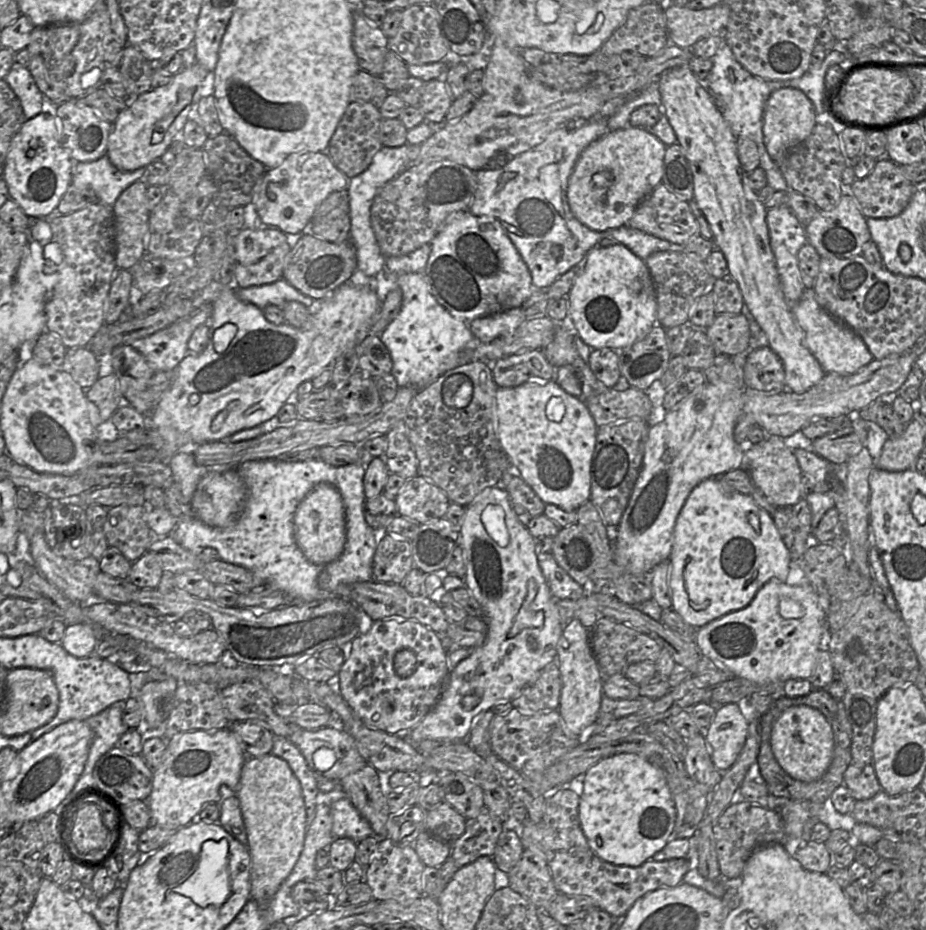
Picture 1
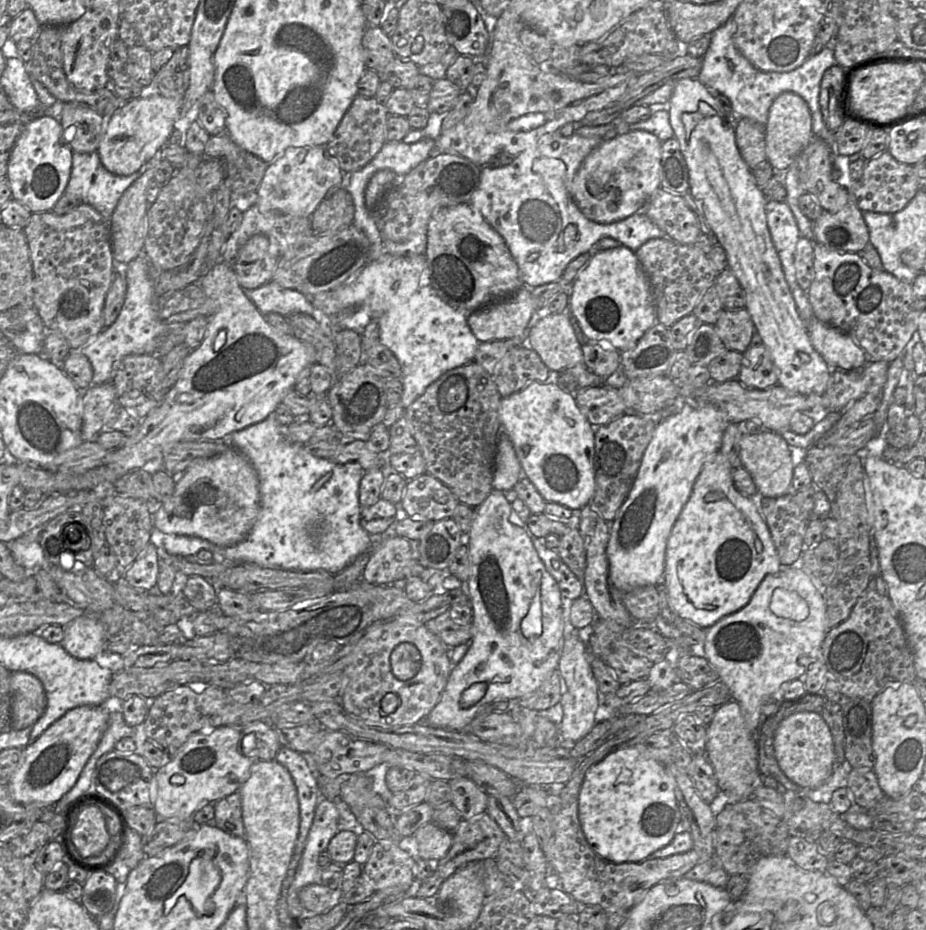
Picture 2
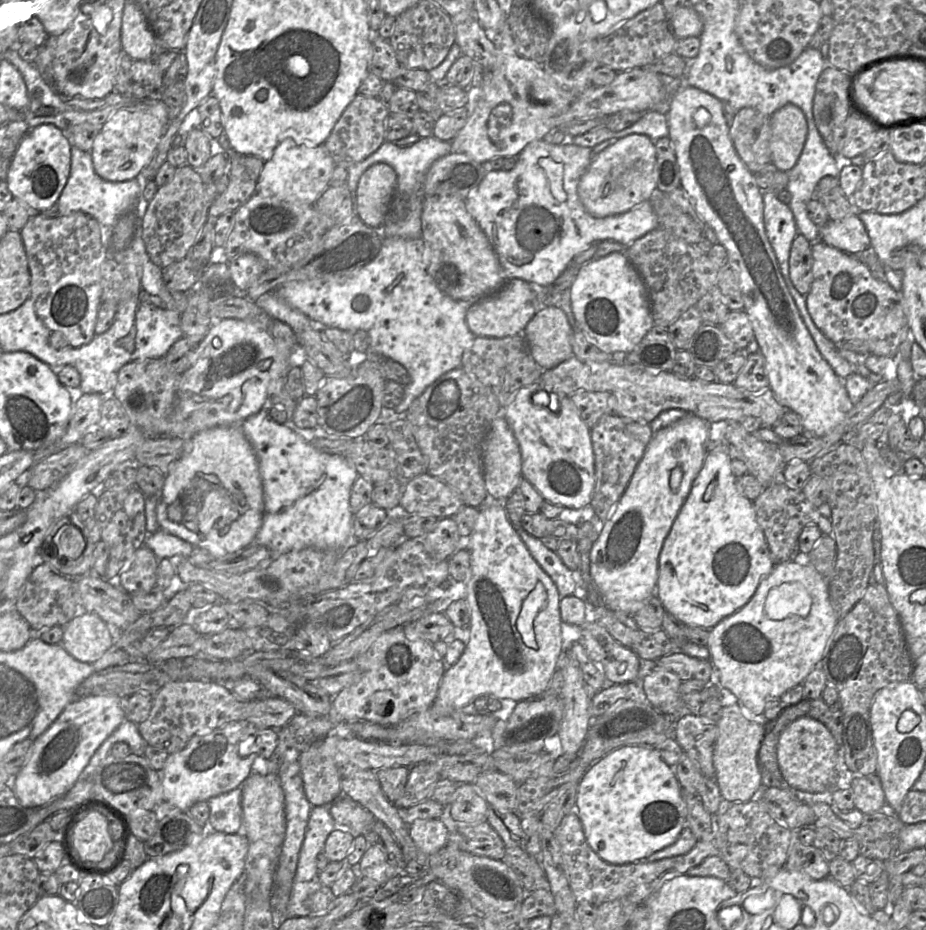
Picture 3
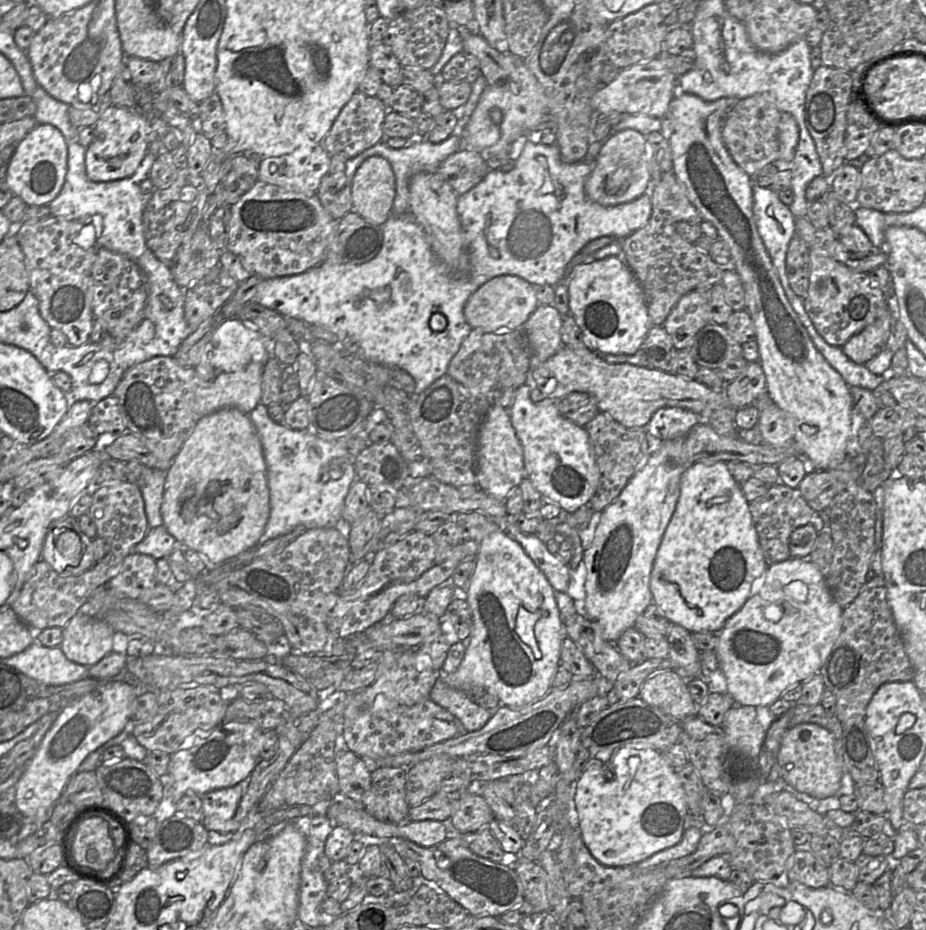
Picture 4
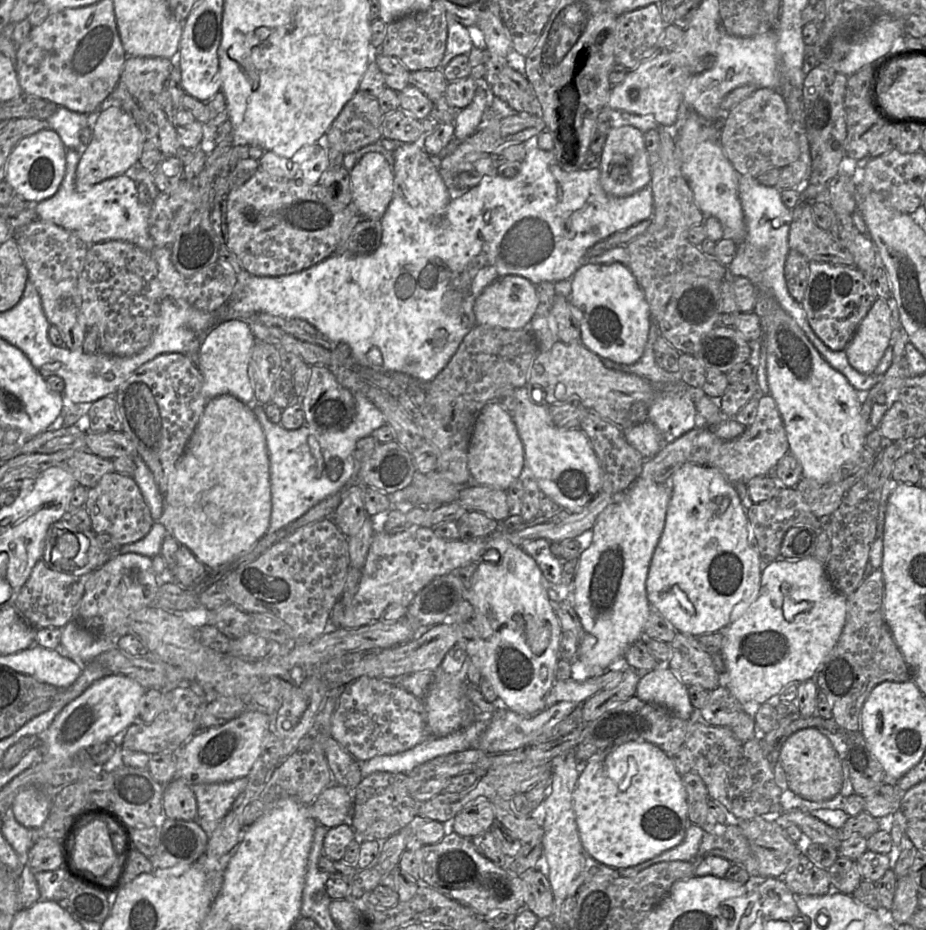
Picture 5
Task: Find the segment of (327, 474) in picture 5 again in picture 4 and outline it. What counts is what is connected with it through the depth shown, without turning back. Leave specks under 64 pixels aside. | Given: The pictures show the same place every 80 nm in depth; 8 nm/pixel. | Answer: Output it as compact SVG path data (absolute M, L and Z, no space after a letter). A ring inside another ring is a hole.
M259 403L248 415L256 427L263 447L270 495L270 515L259 542L277 538L298 526L306 529L337 527L344 529L346 533L348 527L342 521L343 504L351 485L357 479L355 458L352 458L347 451L347 441L351 436L365 435L367 437L370 429L380 423L387 423L385 411L374 407L365 421L355 427L349 435L331 440L319 437L310 428L294 430L284 423L275 423L269 417L267 407L262 403Z

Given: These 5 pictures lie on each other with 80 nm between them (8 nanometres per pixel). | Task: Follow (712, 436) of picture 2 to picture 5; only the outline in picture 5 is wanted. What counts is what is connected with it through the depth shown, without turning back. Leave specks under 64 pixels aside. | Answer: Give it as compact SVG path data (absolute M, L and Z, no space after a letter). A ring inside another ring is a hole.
M638 477L621 495L613 496L612 502L598 515L592 528L592 543L581 552L573 580L573 608L583 626L584 637L579 643L578 659L571 664L571 679L585 680L614 668L614 665L619 665L620 660L623 660L630 645L640 638L645 638L644 625L652 608L647 598L646 579L654 550L664 528L670 498L671 478L670 484L665 484Z

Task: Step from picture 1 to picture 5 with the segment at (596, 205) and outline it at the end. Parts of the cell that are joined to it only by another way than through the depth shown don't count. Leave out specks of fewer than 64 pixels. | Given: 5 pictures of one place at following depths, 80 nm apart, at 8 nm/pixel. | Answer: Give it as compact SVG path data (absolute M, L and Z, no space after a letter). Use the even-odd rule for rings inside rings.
M630 125L612 126L600 155L600 185L614 197L630 196L651 183L651 168L644 137L640 130Z

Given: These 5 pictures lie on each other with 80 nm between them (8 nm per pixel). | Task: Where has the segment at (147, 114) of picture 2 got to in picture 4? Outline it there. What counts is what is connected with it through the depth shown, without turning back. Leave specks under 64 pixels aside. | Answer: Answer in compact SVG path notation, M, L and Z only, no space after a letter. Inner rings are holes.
M112 105L94 125L94 135L86 147L85 167L89 180L107 182L131 177L148 153L152 127L140 109Z

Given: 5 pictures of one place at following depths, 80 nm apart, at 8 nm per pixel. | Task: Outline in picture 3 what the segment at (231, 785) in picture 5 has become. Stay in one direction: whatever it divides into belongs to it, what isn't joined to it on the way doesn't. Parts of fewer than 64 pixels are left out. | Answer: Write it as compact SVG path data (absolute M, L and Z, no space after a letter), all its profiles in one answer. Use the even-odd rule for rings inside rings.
M242 785L208 801L211 827L221 833L237 834L242 824Z

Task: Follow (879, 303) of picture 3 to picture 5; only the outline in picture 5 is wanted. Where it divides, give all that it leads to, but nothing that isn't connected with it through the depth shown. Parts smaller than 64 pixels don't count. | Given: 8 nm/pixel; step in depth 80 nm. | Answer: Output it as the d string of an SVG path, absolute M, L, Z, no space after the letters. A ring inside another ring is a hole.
M809 262L808 285L800 304L811 328L821 341L833 351L845 351L860 322L877 298L871 283L857 268Z

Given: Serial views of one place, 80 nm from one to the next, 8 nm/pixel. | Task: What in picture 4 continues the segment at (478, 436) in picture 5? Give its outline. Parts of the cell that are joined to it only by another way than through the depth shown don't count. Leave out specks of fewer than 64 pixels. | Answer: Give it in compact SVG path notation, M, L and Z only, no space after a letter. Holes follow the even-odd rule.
M492 404L478 433L476 445L476 483L484 492L505 501L511 491L525 478L523 447L512 426L509 411Z

